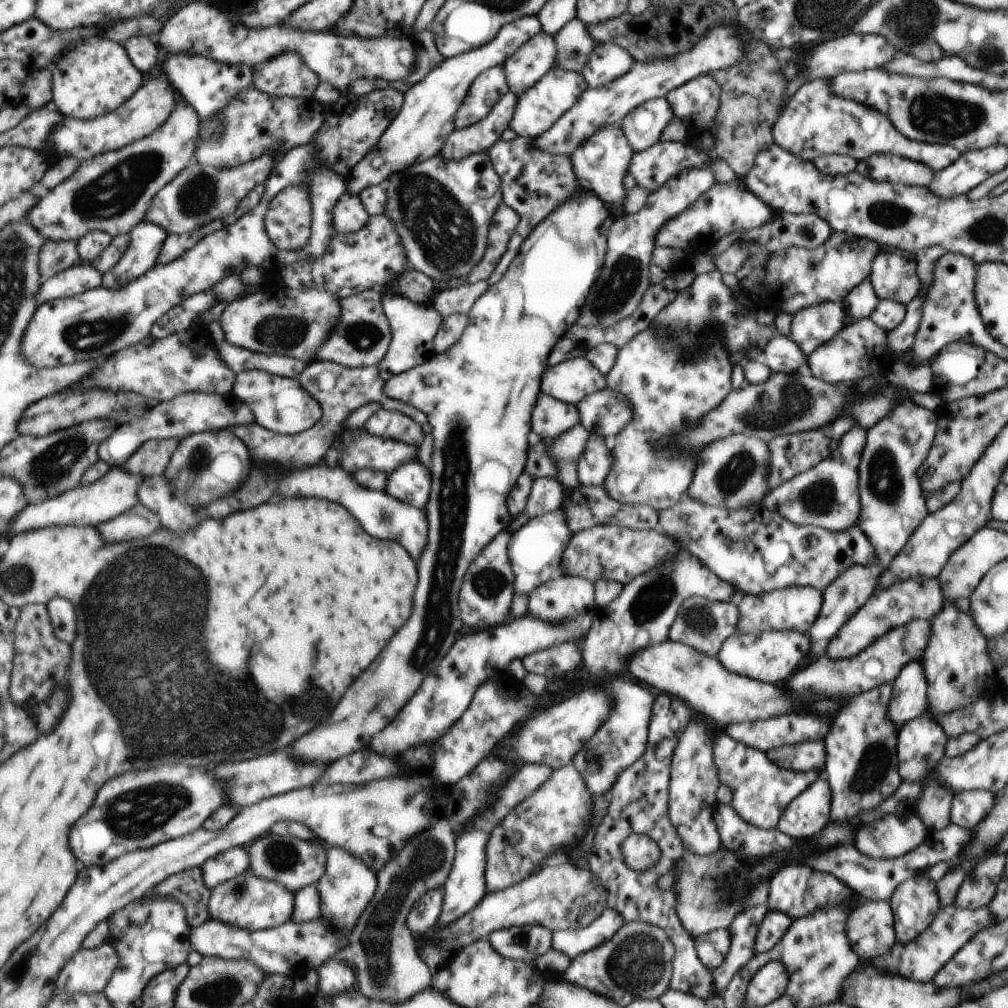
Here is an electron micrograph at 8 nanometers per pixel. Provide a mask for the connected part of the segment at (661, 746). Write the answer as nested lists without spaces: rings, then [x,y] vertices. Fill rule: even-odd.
[[[653,693],[653,707],[647,726],[645,752],[634,764],[627,767],[610,789],[609,806],[601,823],[596,827],[587,866],[589,872],[599,880],[601,888],[605,888],[605,909],[615,910],[623,923],[645,922],[661,928],[674,944],[673,975],[670,977],[669,989],[686,994],[693,994],[695,998],[707,1000],[715,995],[715,988],[711,982],[711,974],[697,959],[694,948],[694,938],[691,938],[679,923],[675,911],[675,892],[661,891],[657,887],[657,880],[672,870],[675,862],[685,853],[681,838],[671,825],[667,816],[668,784],[670,780],[671,756],[683,728],[693,719],[693,711],[681,700],[667,693]],[[629,834],[645,834],[647,838],[655,840],[659,846],[661,856],[659,860],[647,868],[645,872],[633,872],[627,868],[621,856],[621,842]]]

